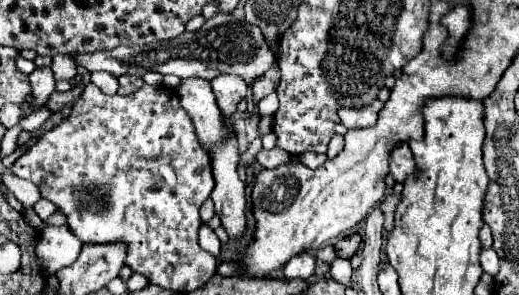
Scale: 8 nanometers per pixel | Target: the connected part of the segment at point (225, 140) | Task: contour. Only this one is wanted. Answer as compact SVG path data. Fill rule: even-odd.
M184 79L176 87L176 93L178 93L180 105L188 111L202 145L212 153L212 167L214 167L216 187L214 187L210 197L214 201L214 211L220 217L222 227L226 229L228 237L230 239L242 239L244 229L246 229L246 197L244 197L244 183L240 181L240 177L236 173L236 165L240 161L236 137L222 125L222 117L218 115L218 105L216 105L210 81Z

